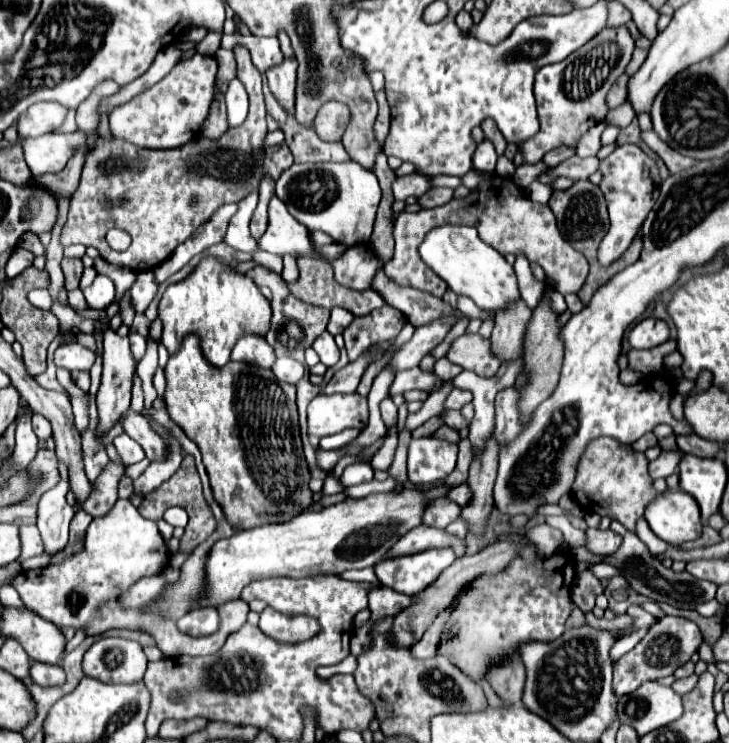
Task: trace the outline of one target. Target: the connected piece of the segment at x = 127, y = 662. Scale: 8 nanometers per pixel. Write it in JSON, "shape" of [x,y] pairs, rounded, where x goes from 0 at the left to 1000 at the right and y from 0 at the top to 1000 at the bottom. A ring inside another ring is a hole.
{"shape":[[[147,857],[122,871],[114,884],[117,908],[141,919],[191,919],[202,900],[202,884],[188,863]]]}

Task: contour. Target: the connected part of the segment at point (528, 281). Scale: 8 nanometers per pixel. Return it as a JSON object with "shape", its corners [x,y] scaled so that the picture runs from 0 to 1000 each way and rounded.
{"shape":[[[709,346],[706,351],[706,367],[709,367],[709,378],[712,378],[712,392],[717,405],[731,416],[737,413],[739,402],[742,402],[742,392],[745,392],[745,381],[739,376],[734,376],[734,370],[726,362],[726,351],[720,346]]]}

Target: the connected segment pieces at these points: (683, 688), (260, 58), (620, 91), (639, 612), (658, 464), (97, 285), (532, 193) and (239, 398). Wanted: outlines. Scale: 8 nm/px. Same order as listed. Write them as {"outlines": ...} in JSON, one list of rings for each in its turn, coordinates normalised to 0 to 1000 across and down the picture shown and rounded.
{"outlines":[[[[948,908],[948,911],[940,911],[940,914],[929,914],[920,925],[923,925],[923,930],[926,930],[926,933],[940,935],[940,933],[945,933],[945,930],[953,925],[956,914],[959,914],[956,908]]],[[[329,44],[306,46],[303,62],[310,66],[321,66],[325,61],[333,61],[342,66],[347,87],[364,98],[372,90],[385,87],[388,71],[383,66],[380,50],[355,50],[350,47],[333,48]]],[[[852,101],[846,106],[846,112],[841,112],[841,117],[835,120],[835,128],[833,128],[833,144],[835,147],[844,147],[857,136],[857,112],[860,109],[863,109],[863,101]]],[[[866,814],[863,817],[863,828],[868,830],[868,847],[877,847],[877,844],[893,844],[901,833],[896,828],[890,828],[888,822],[882,822],[877,814]]],[[[929,604],[929,607],[907,607],[907,612],[890,623],[890,639],[896,645],[904,645],[904,642],[918,642],[926,637],[931,620],[937,615],[937,607]]],[[[133,370],[130,378],[114,392],[122,416],[147,416],[158,402],[155,378],[144,370]]],[[[734,242],[724,253],[724,264],[734,273],[750,276],[759,260],[754,253],[754,250]]],[[[259,451],[246,475],[232,480],[226,494],[229,526],[226,542],[232,561],[254,580],[254,585],[270,596],[278,612],[292,669],[303,680],[309,699],[325,715],[358,709],[366,704],[391,704],[407,696],[424,680],[429,680],[429,661],[424,658],[427,634],[416,612],[416,596],[410,583],[405,521],[383,515],[374,499],[347,494],[339,489],[314,486],[309,494],[289,494],[273,470],[273,456]]]]}

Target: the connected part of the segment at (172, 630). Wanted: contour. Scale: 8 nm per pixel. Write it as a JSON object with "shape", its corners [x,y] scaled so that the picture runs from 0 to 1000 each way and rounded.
{"shape":[[[163,672],[155,682],[155,688],[150,688],[150,693],[144,696],[130,696],[125,701],[125,707],[119,709],[119,728],[117,728],[117,739],[100,750],[95,750],[89,758],[84,760],[67,760],[62,766],[45,766],[45,769],[34,769],[29,774],[23,774],[21,779],[15,779],[15,787],[26,795],[29,809],[34,812],[37,820],[48,822],[51,828],[56,828],[59,833],[75,838],[78,844],[100,844],[103,849],[114,847],[117,855],[139,855],[150,847],[180,847],[180,849],[196,849],[202,855],[207,855],[215,863],[215,871],[221,873],[221,879],[226,884],[243,884],[243,882],[289,882],[298,879],[311,855],[325,849],[336,836],[339,836],[339,825],[342,825],[342,814],[333,809],[314,809],[311,812],[311,822],[300,822],[300,847],[289,855],[278,855],[278,857],[262,857],[254,855],[251,849],[246,849],[243,838],[235,833],[226,833],[221,828],[215,828],[213,822],[202,822],[202,820],[213,820],[215,812],[199,812],[188,820],[166,820],[166,801],[191,779],[196,777],[207,777],[207,774],[224,774],[229,760],[232,760],[232,736],[224,728],[215,704],[196,699],[188,688],[188,682],[182,682],[182,677],[177,672]]]}

